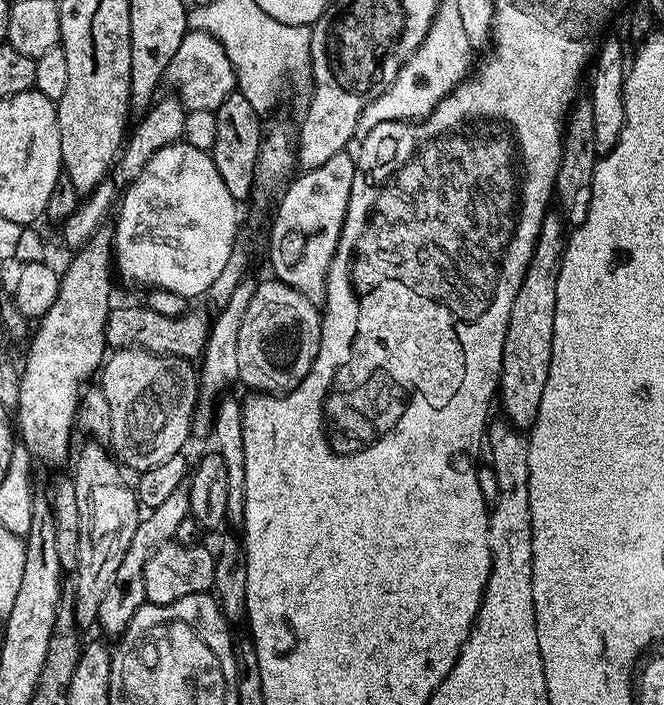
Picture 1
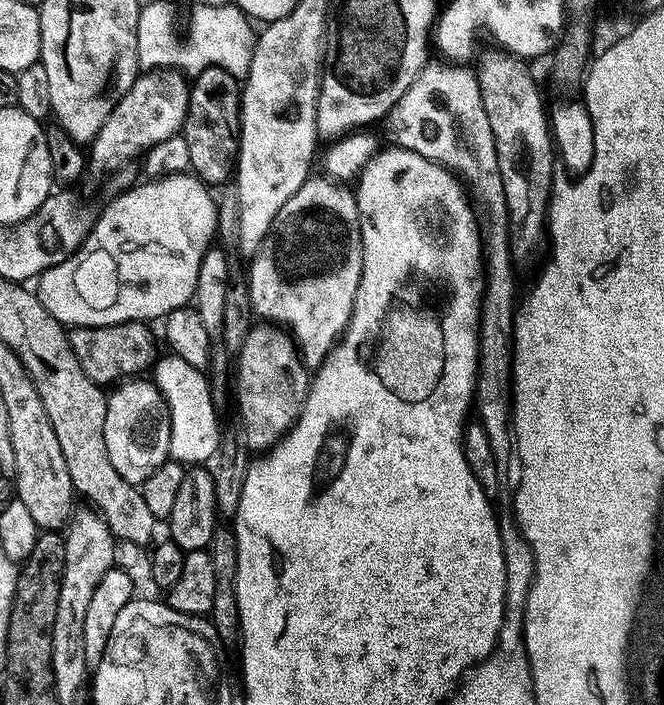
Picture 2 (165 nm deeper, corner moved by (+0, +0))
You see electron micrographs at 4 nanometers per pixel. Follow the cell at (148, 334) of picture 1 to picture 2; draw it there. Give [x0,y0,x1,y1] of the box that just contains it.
[68,320,158,386]

